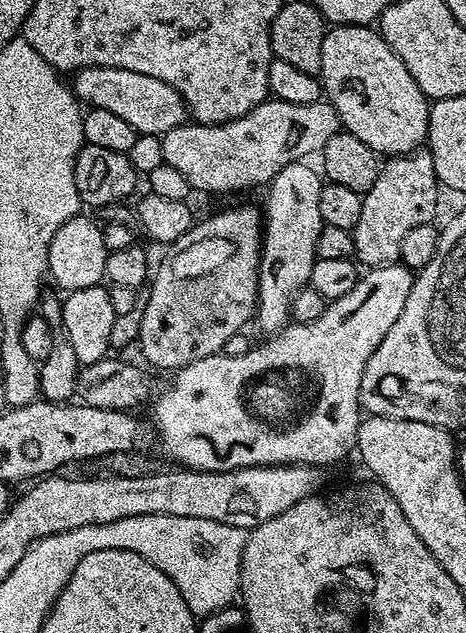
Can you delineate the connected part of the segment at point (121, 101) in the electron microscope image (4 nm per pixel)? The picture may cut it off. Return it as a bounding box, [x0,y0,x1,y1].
[70,66,190,136]

